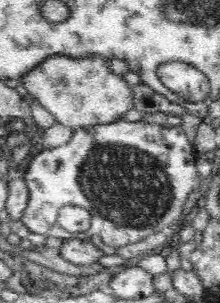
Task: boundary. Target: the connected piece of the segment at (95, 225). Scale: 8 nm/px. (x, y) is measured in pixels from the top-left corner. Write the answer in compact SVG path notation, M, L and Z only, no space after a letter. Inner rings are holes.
M120 119L110 124L77 127L68 144L44 149L29 164L24 179L30 198L21 220L30 232L36 234L83 241L100 236L106 246L115 249L140 242L154 233L168 232L180 220L190 193L203 182L196 171L197 157L197 151L190 144L182 125L168 128L142 120ZM66 205L81 206L90 212L90 226L86 232L72 233L58 224L58 210Z

